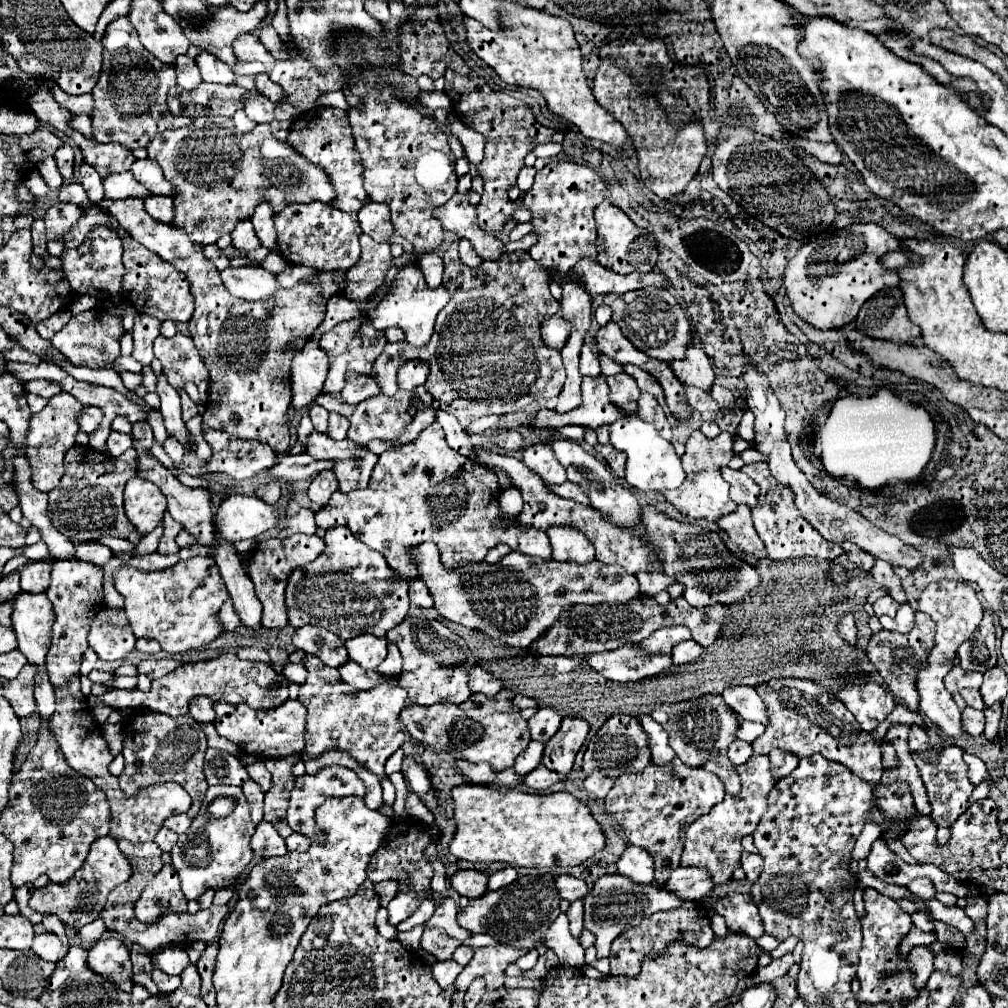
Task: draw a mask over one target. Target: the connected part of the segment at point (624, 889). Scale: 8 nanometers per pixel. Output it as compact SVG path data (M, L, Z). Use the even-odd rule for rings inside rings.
M618 873L600 877L582 901L584 901L584 927L588 927L596 935L594 947L598 951L598 957L608 957L612 941L616 939L616 935L624 927L632 927L632 925L640 923L640 919L644 919L644 917L648 917L656 911L676 909L682 903L672 893L668 893L668 891L656 887L656 885L632 883L630 879L624 879Z

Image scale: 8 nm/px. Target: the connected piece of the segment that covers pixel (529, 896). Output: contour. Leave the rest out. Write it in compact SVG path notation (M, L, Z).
M522 875L514 883L498 891L486 891L482 897L472 899L468 907L458 913L458 923L468 927L470 933L488 933L498 943L512 947L530 949L536 939L540 939L550 923L560 913L560 895L556 889L554 875Z

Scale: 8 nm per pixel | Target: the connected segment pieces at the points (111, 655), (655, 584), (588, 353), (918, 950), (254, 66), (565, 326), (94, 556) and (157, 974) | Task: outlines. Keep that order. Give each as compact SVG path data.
M104 607L92 621L88 643L100 659L116 661L124 659L134 649L136 637L132 635L128 617L122 611Z
M654 563L654 569L652 571L648 571L648 573L640 573L640 575L636 575L638 577L638 581L640 581L640 591L644 593L644 595L656 595L656 593L660 593L660 591L664 591L668 585L672 585L674 583L674 579L672 577L668 577L668 575L664 575L660 569L658 569L658 565Z
M584 345L582 353L580 353L580 375L582 377L600 377L600 361L596 357L596 351L588 345Z
M920 945L920 947L914 947L908 953L908 959L912 963L912 971L916 973L916 987L922 989L926 985L928 977L934 971L934 959L936 959L936 955L930 951L930 947Z
M236 61L234 65L232 65L232 71L236 73L236 75L246 75L246 76L256 76L260 73L265 73L266 69L264 65L258 61L255 62L242 62Z
M552 315L552 317L546 317L544 323L542 323L542 339L548 347L560 351L566 343L570 335L570 323L566 319L562 319L560 315Z
M96 541L80 543L76 553L80 553L84 561L92 561L96 565L106 565L112 559L112 549L102 545L102 543L96 543Z
M154 967L154 973L152 973L152 979L154 979L154 983L158 985L160 991L174 991L180 985L180 977L166 975L164 971L160 971L156 967Z

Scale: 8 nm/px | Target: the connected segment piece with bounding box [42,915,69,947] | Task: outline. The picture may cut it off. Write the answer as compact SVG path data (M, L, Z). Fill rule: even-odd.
M44 915L44 919L42 919L42 925L46 927L46 931L50 931L50 933L56 933L56 935L61 935L60 939L65 942L65 945L69 947L68 937L64 934L64 923L56 917L56 915Z

